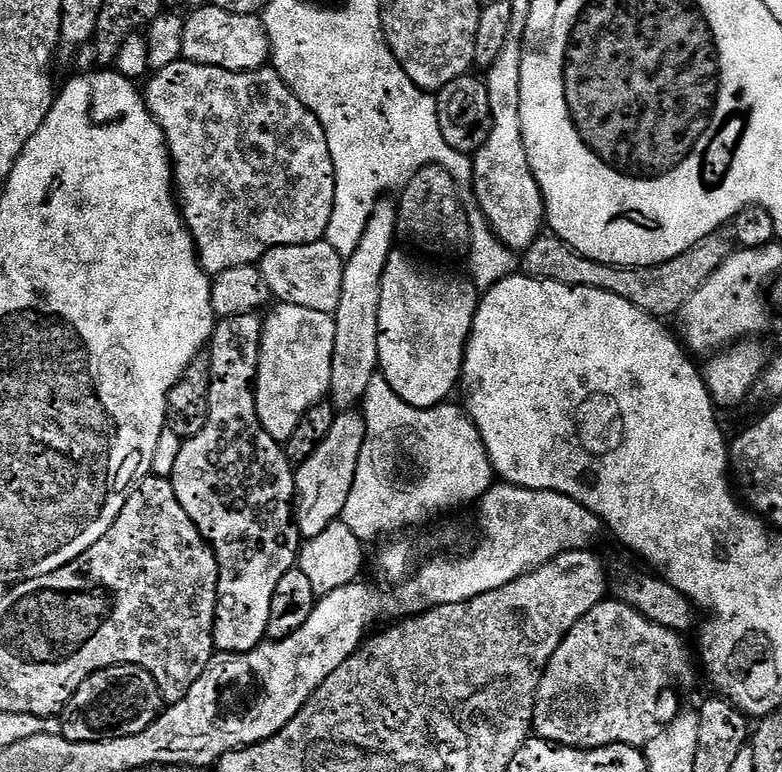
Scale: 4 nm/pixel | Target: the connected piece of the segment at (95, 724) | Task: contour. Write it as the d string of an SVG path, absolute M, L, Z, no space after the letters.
M117 664L114 668L104 668L96 672L82 686L78 686L72 700L62 713L64 729L62 735L65 740L75 744L96 744L99 740L117 740L118 738L130 738L134 734L142 734L160 716L162 711L162 697L158 682L146 670L142 670L133 664Z

